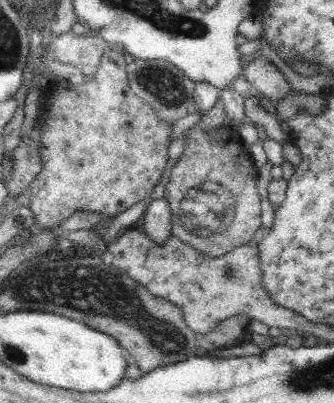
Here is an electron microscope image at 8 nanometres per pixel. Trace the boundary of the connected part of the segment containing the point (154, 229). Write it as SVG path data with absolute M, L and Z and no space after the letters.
M164 198L148 203L143 211L143 231L160 246L171 234L171 212Z

